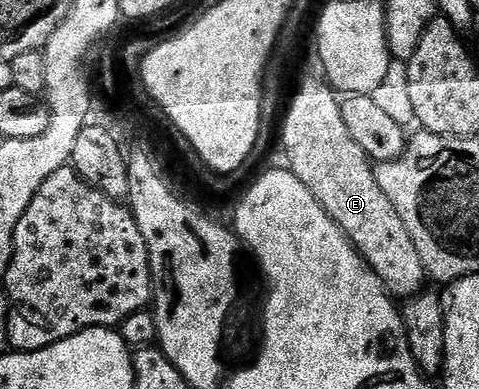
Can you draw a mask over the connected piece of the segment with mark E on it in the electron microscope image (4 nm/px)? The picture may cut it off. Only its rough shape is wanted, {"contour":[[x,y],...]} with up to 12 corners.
{"contour":[[327,82],[297,89],[287,170],[393,296],[426,283]]}

